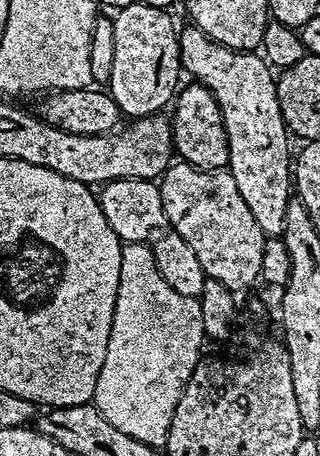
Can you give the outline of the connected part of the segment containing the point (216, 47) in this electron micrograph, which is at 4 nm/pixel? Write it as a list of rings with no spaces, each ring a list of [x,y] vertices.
[[[193,25],[179,32],[180,37],[180,65],[185,72],[192,74],[191,78],[200,83],[218,101],[218,109],[226,125],[228,138],[228,166],[234,182],[238,184],[238,193],[242,193],[242,201],[250,208],[254,221],[258,221],[258,229],[264,231],[265,236],[283,236],[286,225],[286,205],[293,190],[294,183],[290,178],[290,155],[288,159],[288,139],[290,132],[284,124],[282,109],[278,105],[277,76],[273,68],[268,66],[267,59],[251,50],[238,51],[228,48],[216,40],[212,40],[202,29]]]

